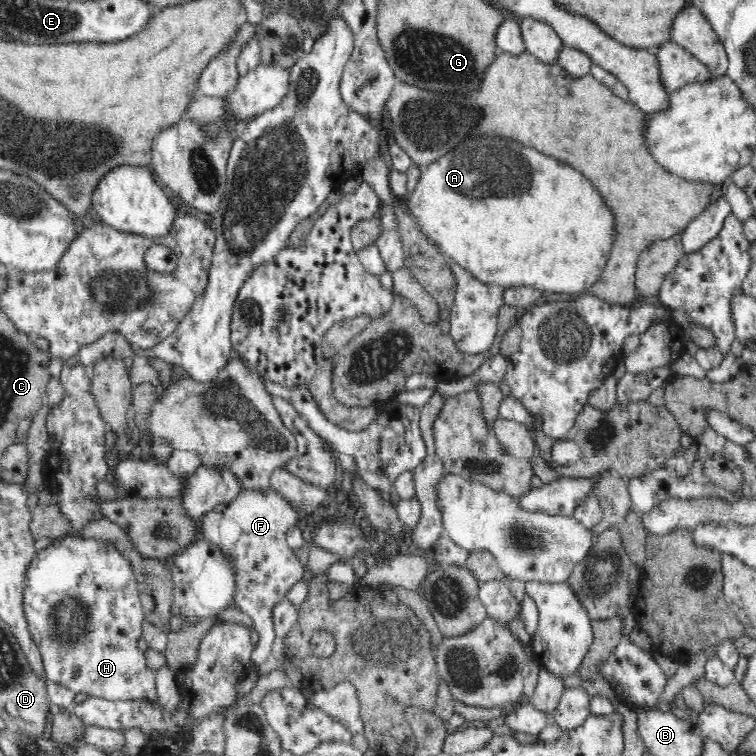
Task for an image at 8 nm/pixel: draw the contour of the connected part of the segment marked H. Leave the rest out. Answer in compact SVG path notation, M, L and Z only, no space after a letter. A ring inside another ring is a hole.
M65 535L53 540L50 546L37 552L26 572L26 584L23 594L24 614L28 628L43 662L43 674L47 681L58 682L66 686L74 694L84 693L90 697L100 697L106 700L140 700L153 701L157 699L155 672L148 668L144 652L138 647L138 638L142 634L144 620L143 606L137 591L139 574L130 561L116 551L111 545L82 536ZM64 602L76 602L84 608L84 628L74 638L72 634L62 634L58 614Z

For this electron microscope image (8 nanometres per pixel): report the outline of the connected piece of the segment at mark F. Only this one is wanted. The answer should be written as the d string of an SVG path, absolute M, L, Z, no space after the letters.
M270 487L264 491L244 489L238 498L227 503L223 511L206 512L198 520L200 537L216 544L234 563L236 594L233 604L250 616L252 626L258 631L258 642L251 652L254 669L266 662L276 637L271 608L285 598L293 584L302 580L304 566L298 561L296 552L287 545L286 534L290 528L299 527L303 517L296 503Z

